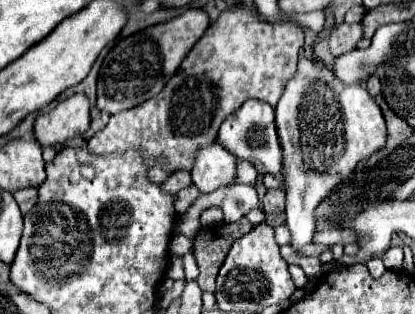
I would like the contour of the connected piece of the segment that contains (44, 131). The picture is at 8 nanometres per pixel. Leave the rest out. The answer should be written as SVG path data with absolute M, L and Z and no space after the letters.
M73 94L59 102L49 114L41 114L35 120L33 132L41 146L63 144L75 136L81 136L89 128L89 100L85 94Z

